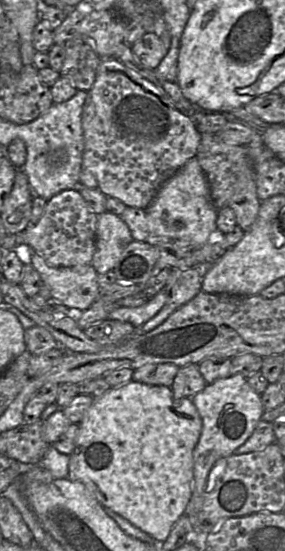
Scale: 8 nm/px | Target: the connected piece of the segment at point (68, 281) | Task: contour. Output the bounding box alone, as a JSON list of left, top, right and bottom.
[31,253,99,315]

